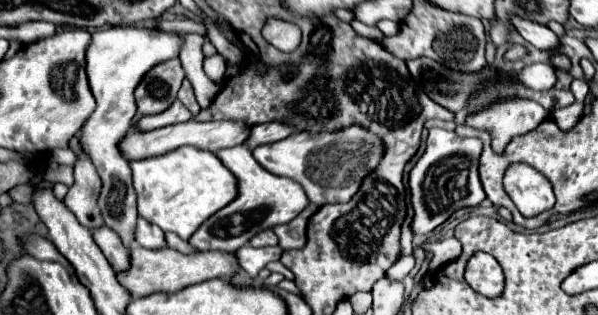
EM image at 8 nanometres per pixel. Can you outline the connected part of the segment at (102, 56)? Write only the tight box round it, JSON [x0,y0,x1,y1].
[80,26,182,248]

